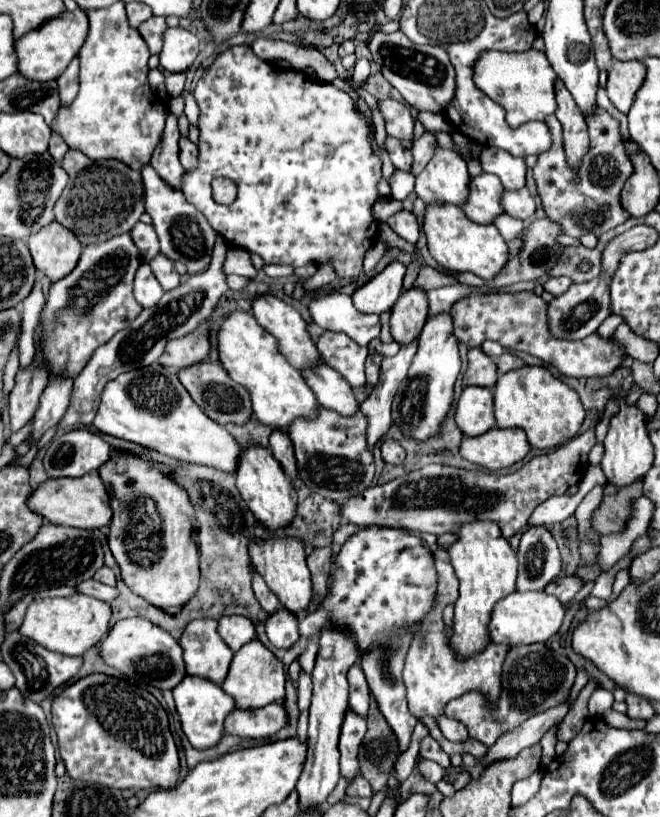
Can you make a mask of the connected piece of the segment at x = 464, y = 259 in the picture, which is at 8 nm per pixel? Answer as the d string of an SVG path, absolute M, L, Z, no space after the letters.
M426 206L422 228L432 258L450 272L474 272L490 280L508 262L508 246L498 228L494 224L478 226L462 212L460 206Z

